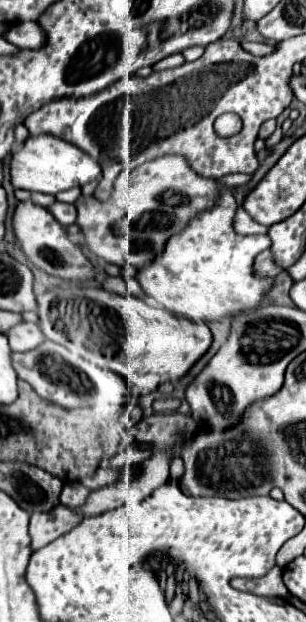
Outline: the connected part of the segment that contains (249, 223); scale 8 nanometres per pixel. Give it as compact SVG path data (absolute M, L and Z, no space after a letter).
M238 207L234 217L234 231L240 235L254 235L254 233L268 233L268 229L260 223L256 223L242 207Z

